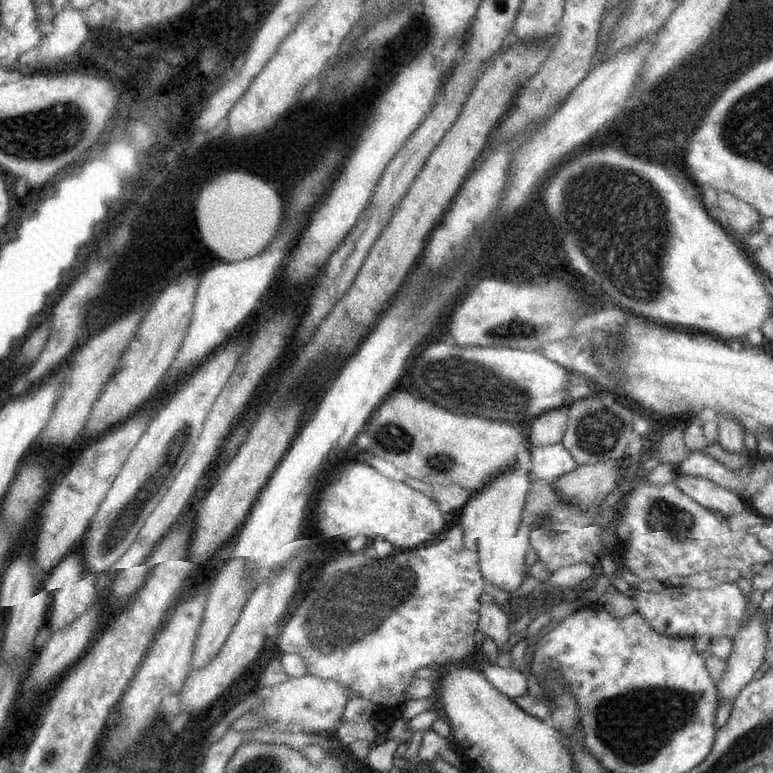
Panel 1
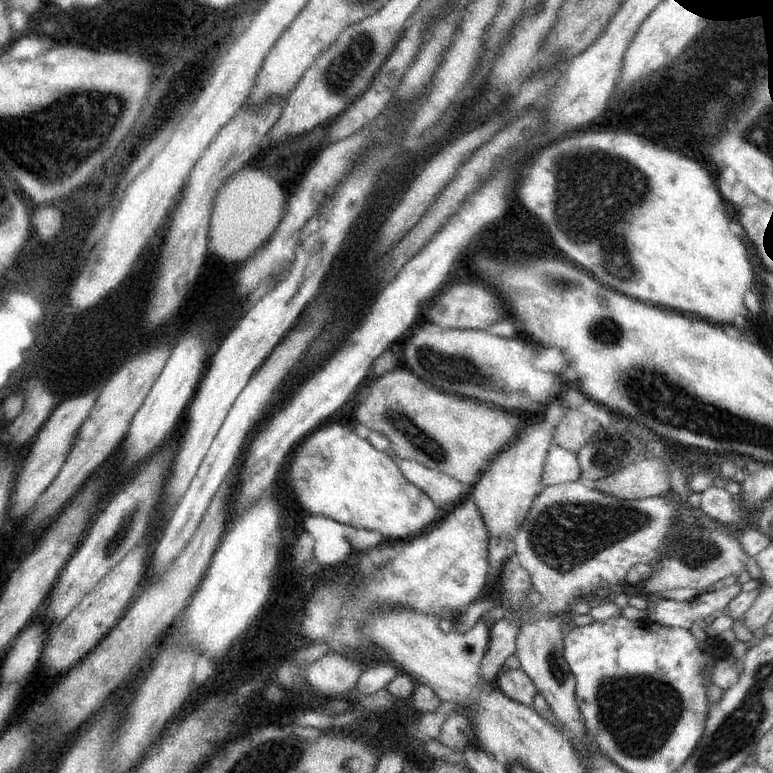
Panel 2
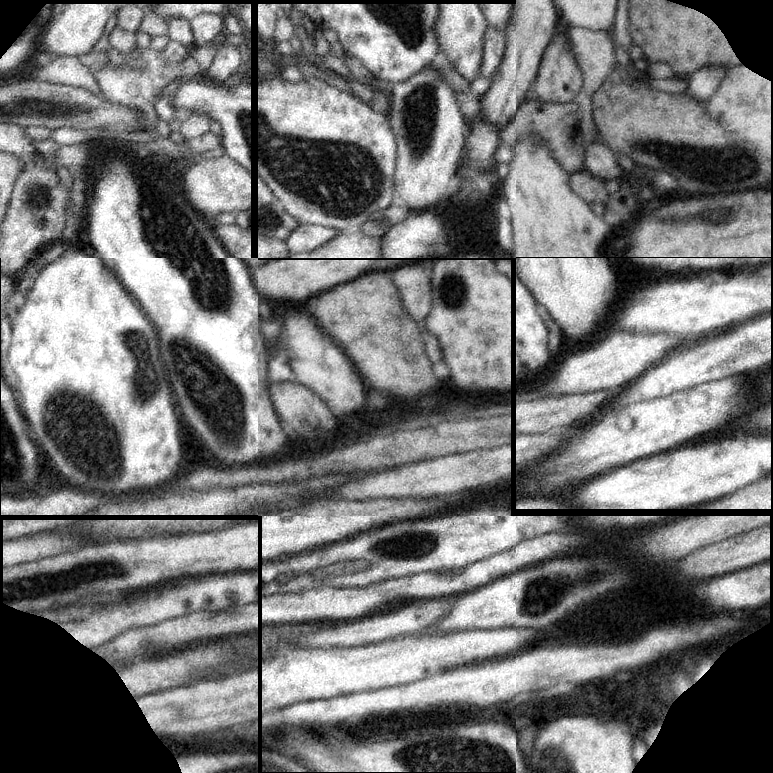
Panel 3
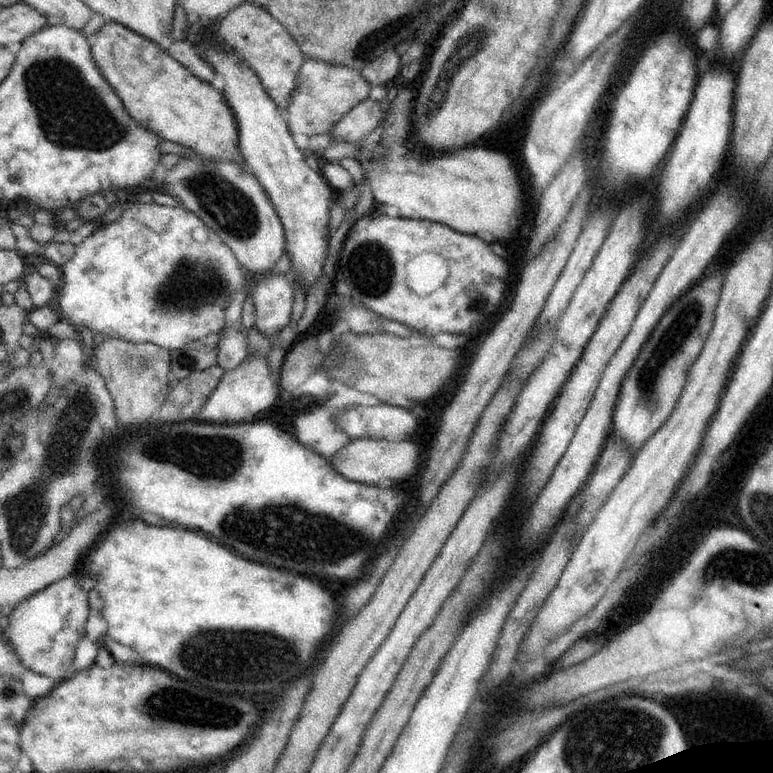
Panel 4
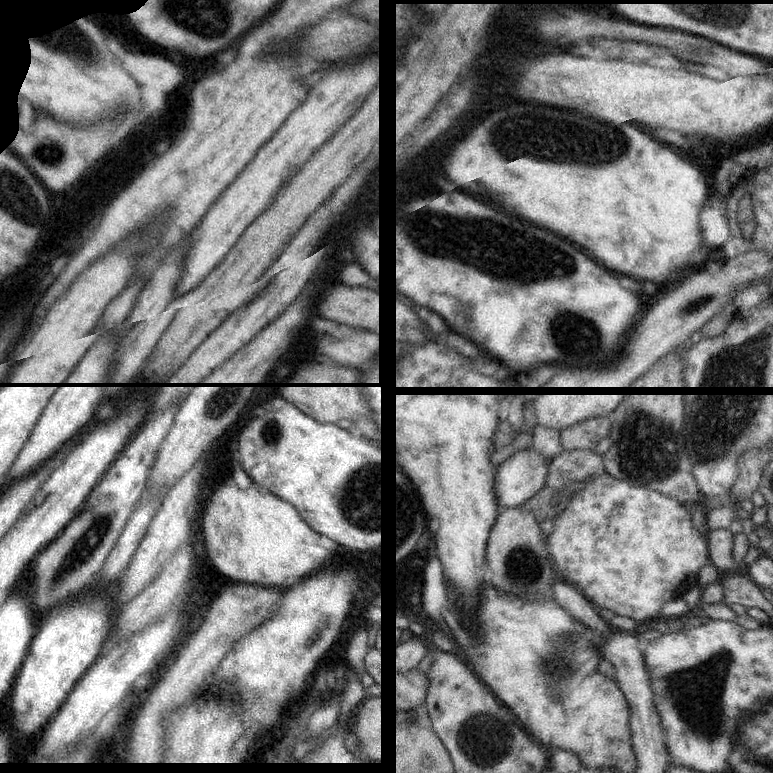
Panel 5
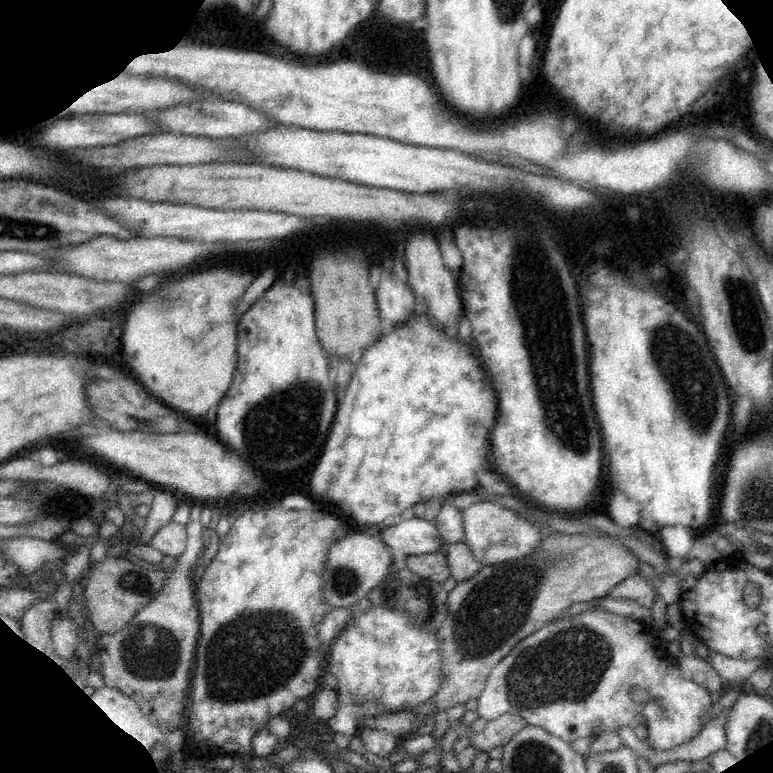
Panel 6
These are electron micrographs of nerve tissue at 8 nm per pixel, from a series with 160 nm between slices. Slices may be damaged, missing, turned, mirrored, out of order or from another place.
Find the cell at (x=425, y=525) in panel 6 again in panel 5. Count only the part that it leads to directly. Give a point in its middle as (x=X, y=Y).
(x=521, y=476)

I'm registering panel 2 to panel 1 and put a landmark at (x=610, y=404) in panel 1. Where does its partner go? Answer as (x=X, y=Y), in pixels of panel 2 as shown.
(x=633, y=418)

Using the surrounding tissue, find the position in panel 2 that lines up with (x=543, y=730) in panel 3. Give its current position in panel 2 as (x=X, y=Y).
(x=42, y=243)

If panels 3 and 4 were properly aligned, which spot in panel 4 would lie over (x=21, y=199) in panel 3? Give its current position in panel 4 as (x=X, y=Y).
(x=5, y=524)

